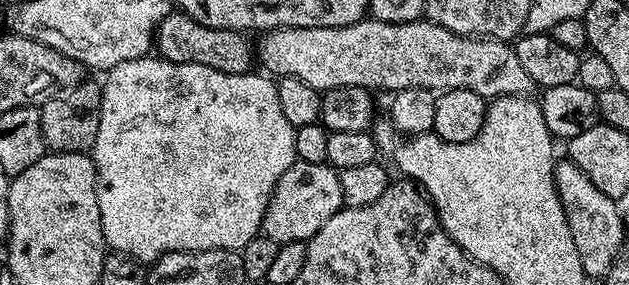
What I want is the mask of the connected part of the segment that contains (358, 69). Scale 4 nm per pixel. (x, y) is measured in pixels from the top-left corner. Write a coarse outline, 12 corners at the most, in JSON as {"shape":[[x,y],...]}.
{"shape":[[427,20],[283,26],[269,75],[321,92],[534,90],[516,51]]}

